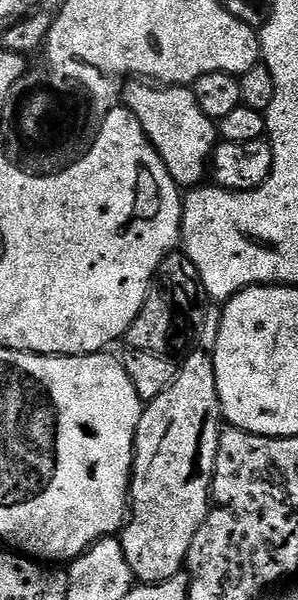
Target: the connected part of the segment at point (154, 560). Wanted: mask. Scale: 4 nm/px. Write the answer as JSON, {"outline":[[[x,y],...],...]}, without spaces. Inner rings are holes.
{"outline":[[[217,302],[210,303],[205,308],[205,321],[198,335],[196,347],[180,361],[175,382],[171,382],[171,386],[167,386],[167,390],[163,390],[163,394],[159,394],[159,398],[148,401],[144,405],[141,417],[139,418],[139,426],[137,427],[135,442],[133,443],[133,470],[129,478],[129,498],[127,501],[127,512],[131,518],[126,519],[119,539],[123,550],[127,554],[127,566],[131,566],[131,574],[133,575],[134,581],[140,582],[141,584],[158,584],[159,582],[167,582],[172,576],[182,575],[183,569],[185,568],[185,559],[191,550],[191,542],[195,538],[197,531],[200,530],[201,523],[205,521],[205,515],[207,515],[211,507],[213,467],[217,461],[217,443],[221,437],[221,429],[223,427],[221,399],[219,398],[219,390],[215,382],[215,362],[213,361],[212,353],[215,350],[215,342],[219,338],[222,311],[222,305]]]}

